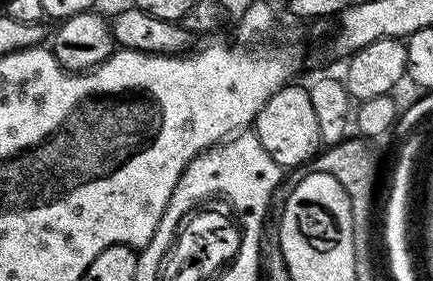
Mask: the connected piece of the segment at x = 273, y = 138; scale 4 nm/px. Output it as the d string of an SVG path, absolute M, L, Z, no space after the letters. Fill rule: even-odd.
M287 84L278 90L260 108L252 123L252 133L264 144L264 152L283 168L302 166L319 153L322 141L320 128L316 125L316 112L312 108L312 96L305 85Z

